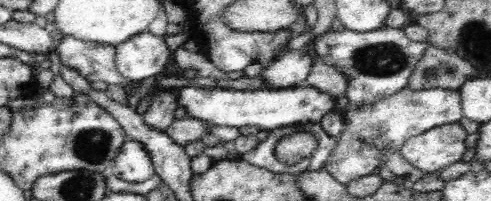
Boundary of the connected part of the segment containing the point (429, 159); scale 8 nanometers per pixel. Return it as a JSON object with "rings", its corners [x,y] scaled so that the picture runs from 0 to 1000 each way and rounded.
{"rings":[[[927,607],[880,637],[839,682],[815,736],[815,766],[859,856],[892,856],[941,801],[955,652]]]}

